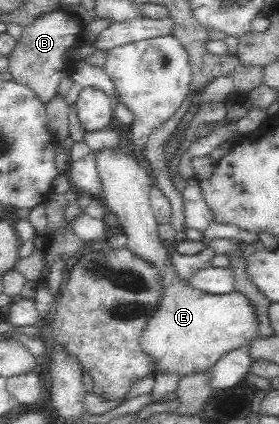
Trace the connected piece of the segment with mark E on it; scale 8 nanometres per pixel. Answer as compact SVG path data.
M110 149L97 150L97 168L102 180L102 199L106 205L107 212L116 216L117 222L121 223L124 235L127 236L126 247L135 255L145 260L156 271L158 285L160 285L160 296L158 297L157 309L149 316L146 324L138 337L138 349L150 359L150 375L161 375L161 373L172 373L175 377L187 377L201 373L210 365L213 365L224 353L233 348L243 345L245 342L253 341L257 333L257 320L254 319L255 312L249 306L245 296L233 291L225 295L205 293L193 287L190 280L183 278L179 270L175 268L173 251L169 244L165 243L158 234L158 223L150 202L150 175L146 166L135 155L123 151L111 151Z

